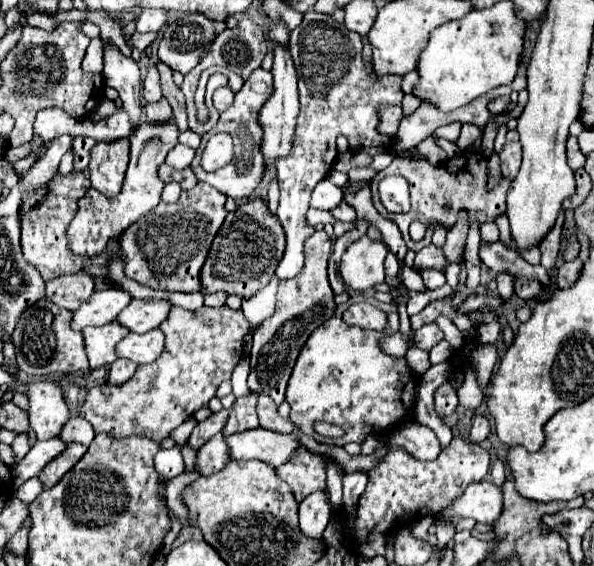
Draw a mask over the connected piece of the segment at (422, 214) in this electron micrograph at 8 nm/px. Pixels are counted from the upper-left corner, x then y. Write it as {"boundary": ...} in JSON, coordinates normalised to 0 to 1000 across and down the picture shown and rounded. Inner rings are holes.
{"boundary":[[[779,267],[773,274],[766,274],[759,281],[759,288],[746,288],[746,292],[722,292],[722,284],[685,284],[678,277],[665,277],[662,288],[655,295],[648,295],[645,302],[638,302],[625,320],[625,345],[628,345],[628,362],[631,369],[648,383],[648,387],[658,387],[675,415],[678,415],[678,426],[685,433],[685,440],[692,443],[705,443],[712,436],[719,436],[726,429],[726,419],[732,412],[732,398],[746,398],[753,408],[769,394],[769,376],[776,369],[786,373],[786,394],[793,398],[796,390],[806,394],[806,401],[813,394],[823,394],[823,390],[833,390],[840,380],[850,376],[850,345],[854,345],[854,334],[860,330],[860,320],[857,313],[843,313],[840,323],[833,327],[830,337],[820,337],[820,316],[823,316],[823,288],[813,274],[806,274],[803,267]],[[648,309],[675,309],[689,320],[689,341],[692,341],[692,369],[685,380],[665,380],[665,376],[652,376],[648,366],[641,362],[638,355],[638,341],[635,341],[635,323],[648,313]],[[749,359],[759,362],[759,369],[746,369]],[[692,390],[712,390],[722,398],[719,405],[719,415],[712,426],[705,429],[695,429],[689,422],[689,398]]]}

